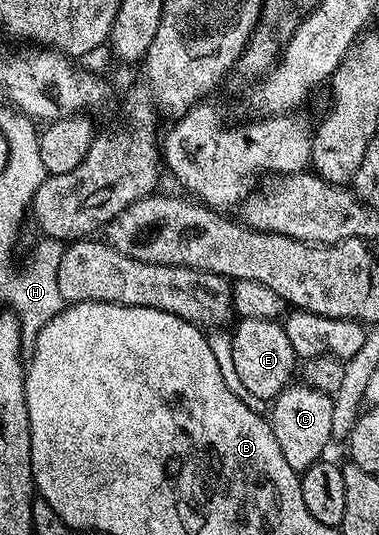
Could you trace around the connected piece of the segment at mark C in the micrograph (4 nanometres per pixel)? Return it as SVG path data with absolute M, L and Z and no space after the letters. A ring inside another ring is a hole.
M303 382L290 383L289 387L277 395L272 401L273 413L268 413L269 425L273 428L275 442L279 442L279 450L283 450L283 459L287 466L298 474L305 472L317 460L326 455L325 447L331 444L331 410L333 397L307 386Z

